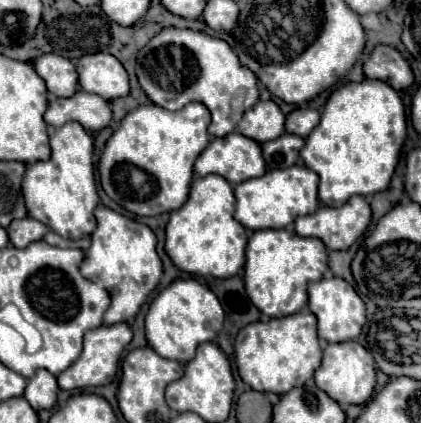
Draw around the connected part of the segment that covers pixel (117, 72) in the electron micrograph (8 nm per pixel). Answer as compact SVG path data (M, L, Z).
M92 53L78 61L78 83L88 93L98 93L106 99L124 97L130 91L128 73L122 63L110 53Z

